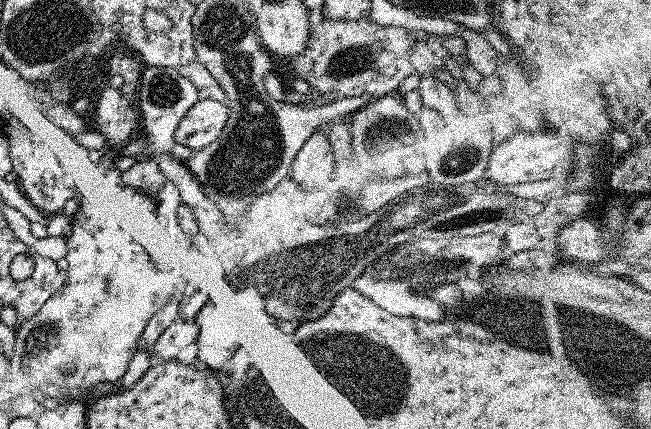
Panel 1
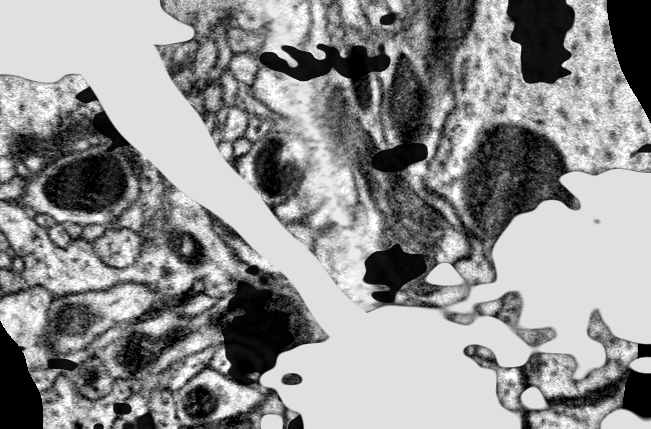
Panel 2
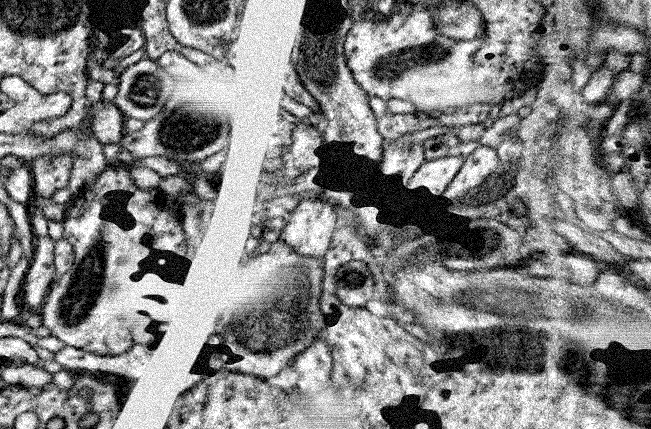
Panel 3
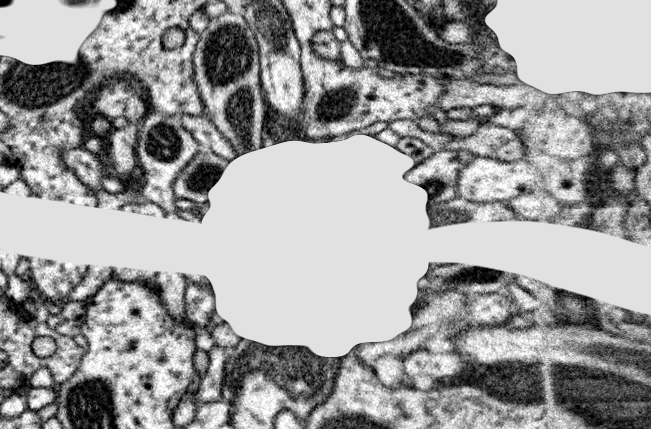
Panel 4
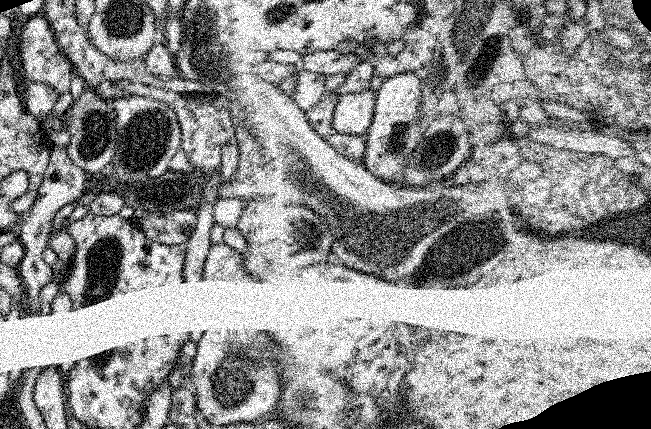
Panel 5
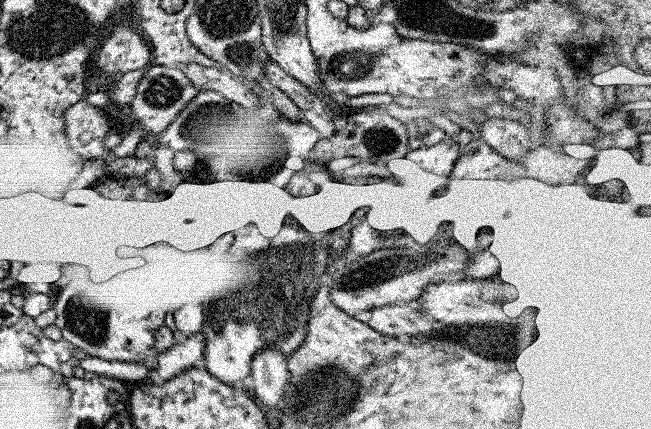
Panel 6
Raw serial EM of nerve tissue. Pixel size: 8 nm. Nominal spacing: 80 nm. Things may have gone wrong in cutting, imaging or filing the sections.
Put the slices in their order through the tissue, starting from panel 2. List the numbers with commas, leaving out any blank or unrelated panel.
2, 1, 4, 6, 3, 5

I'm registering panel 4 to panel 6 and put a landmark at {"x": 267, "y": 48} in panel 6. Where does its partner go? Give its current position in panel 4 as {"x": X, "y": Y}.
{"x": 267, "y": 91}

